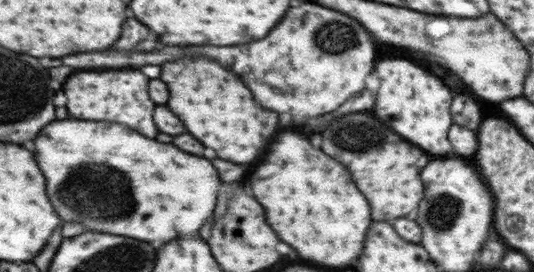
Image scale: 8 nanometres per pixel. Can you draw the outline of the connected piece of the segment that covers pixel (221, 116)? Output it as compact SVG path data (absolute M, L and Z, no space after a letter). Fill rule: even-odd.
M181 58L181 60L169 62L169 64L165 62L161 66L161 78L159 80L163 80L167 84L167 90L169 90L167 108L183 122L183 126L187 128L187 132L193 138L197 138L201 144L205 144L207 148L211 148L215 152L215 158L235 162L235 164L247 164L267 150L269 142L273 140L273 136L277 132L277 114L267 112L263 108L257 108L249 90L229 70L223 70L213 60Z

